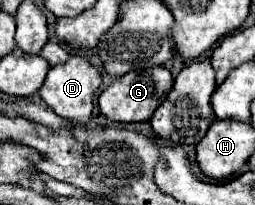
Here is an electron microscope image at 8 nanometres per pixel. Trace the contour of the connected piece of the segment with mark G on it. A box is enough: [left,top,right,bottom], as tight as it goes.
[98,67,172,121]

